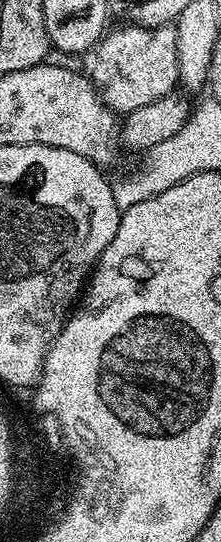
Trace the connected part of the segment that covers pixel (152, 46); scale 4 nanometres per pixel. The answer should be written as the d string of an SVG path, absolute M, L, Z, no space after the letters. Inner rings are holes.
M174 27L165 28L119 28L116 32L108 31L94 49L95 65L89 69L89 75L95 81L99 96L116 114L126 114L138 110L140 106L149 106L157 98L165 98L176 91L179 84L179 67L177 66L177 34Z

